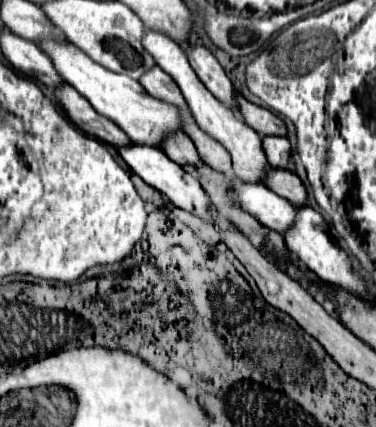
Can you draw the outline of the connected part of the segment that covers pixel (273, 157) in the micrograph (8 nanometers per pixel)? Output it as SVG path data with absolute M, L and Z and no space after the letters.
M268 135L262 139L262 149L270 161L272 167L284 167L284 169L294 169L290 163L290 143L286 137L274 137L274 135Z

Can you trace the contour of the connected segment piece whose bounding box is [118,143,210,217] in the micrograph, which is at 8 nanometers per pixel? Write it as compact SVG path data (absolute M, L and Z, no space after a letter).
M130 143L126 147L118 147L118 153L128 163L128 167L138 177L142 177L142 181L146 181L148 185L152 185L160 193L164 193L176 207L186 209L186 211L190 211L194 215L200 215L200 217L208 217L210 203L208 203L206 191L202 189L200 181L196 177L192 177L190 173L186 173L182 167L178 167L172 159L168 159L166 153L162 153L162 149L148 147L148 145L138 145L138 143Z

